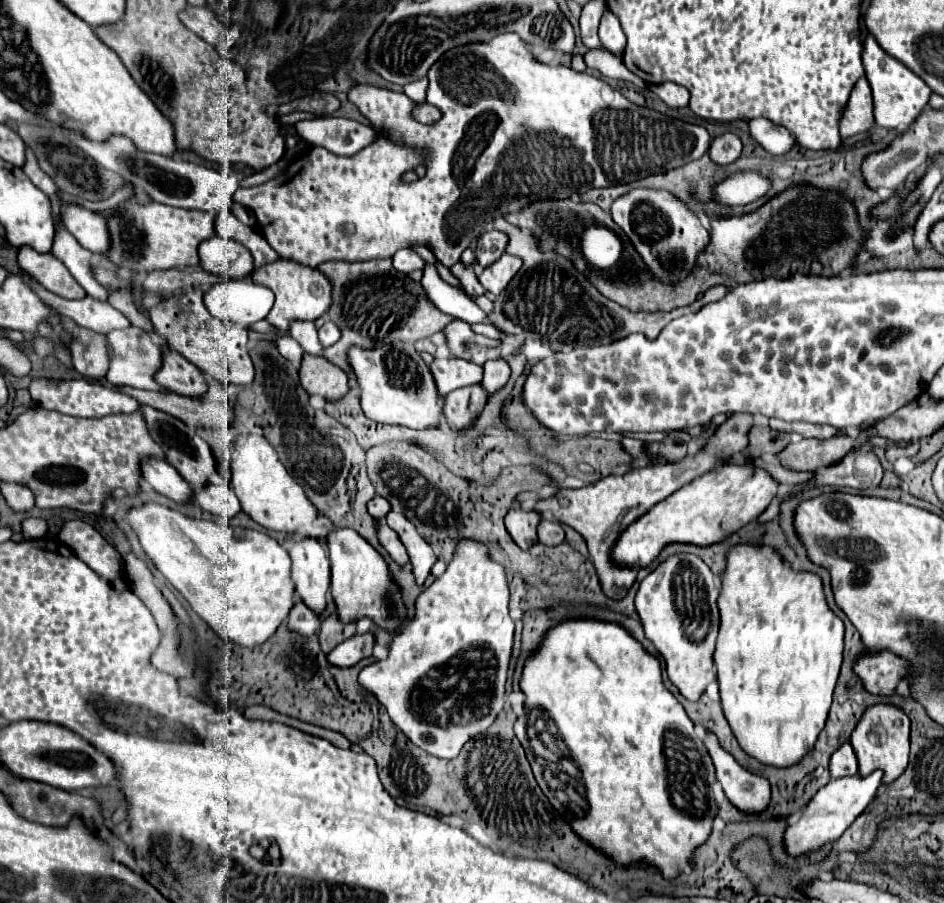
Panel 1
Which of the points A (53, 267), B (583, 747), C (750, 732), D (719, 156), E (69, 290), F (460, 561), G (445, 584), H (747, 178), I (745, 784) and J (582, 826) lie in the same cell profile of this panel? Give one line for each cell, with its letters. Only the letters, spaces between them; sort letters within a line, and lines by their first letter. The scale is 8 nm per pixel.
A E
B J
C
D
F G
H
I

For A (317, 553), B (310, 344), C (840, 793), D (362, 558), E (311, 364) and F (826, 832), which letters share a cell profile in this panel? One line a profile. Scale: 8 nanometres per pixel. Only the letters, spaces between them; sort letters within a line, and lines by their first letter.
A
B
C F
D
E

